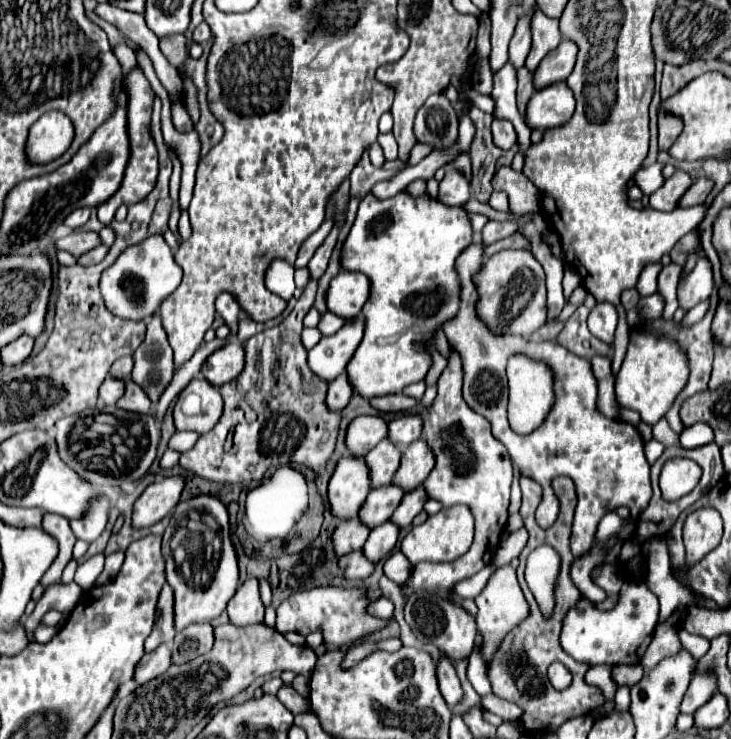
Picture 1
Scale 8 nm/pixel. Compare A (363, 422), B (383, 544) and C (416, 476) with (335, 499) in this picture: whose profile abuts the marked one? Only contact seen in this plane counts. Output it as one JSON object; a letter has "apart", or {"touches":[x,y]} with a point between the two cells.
{"A":{"touches":[355,457]},"B":"apart","C":"apart"}

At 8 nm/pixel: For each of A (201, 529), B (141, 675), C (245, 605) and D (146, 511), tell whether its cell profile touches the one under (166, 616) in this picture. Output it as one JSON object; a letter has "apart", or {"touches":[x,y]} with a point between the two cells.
{"A":{"touches":[173,606]},"B":{"touches":[157,646]},"C":"apart","D":"apart"}

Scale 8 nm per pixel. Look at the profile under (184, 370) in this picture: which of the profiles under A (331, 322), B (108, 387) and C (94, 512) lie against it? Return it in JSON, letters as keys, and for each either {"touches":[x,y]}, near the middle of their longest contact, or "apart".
{"A":"apart","B":"apart","C":"apart"}

